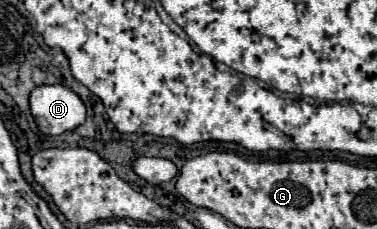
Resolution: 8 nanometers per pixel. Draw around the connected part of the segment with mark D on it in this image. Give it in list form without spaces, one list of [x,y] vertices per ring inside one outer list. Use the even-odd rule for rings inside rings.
[[[61,84],[37,86],[29,102],[31,114],[43,134],[75,130],[85,122],[85,104],[73,90]]]

